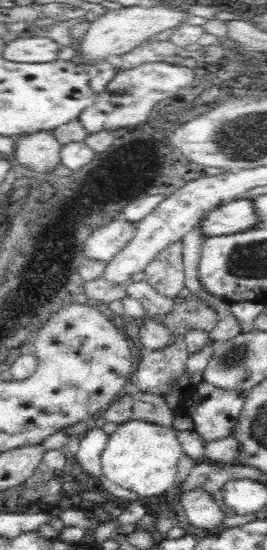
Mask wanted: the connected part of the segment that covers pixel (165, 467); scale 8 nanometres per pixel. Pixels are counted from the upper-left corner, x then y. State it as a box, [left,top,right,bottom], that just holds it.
[101,419,184,498]

